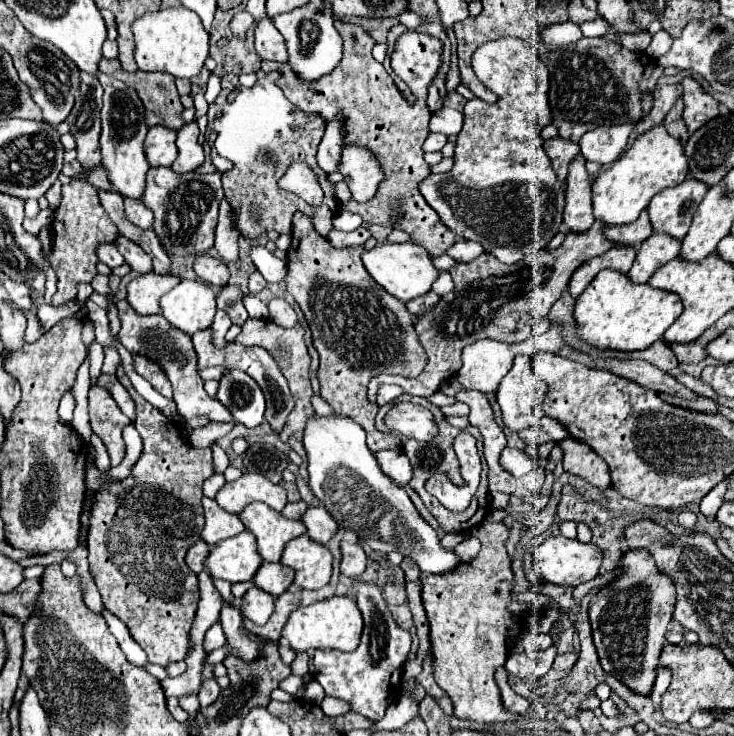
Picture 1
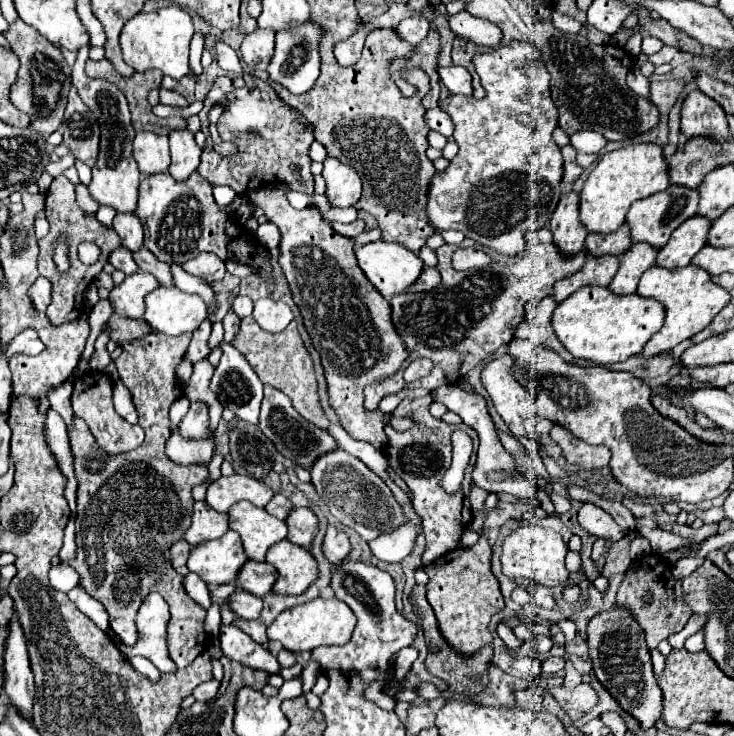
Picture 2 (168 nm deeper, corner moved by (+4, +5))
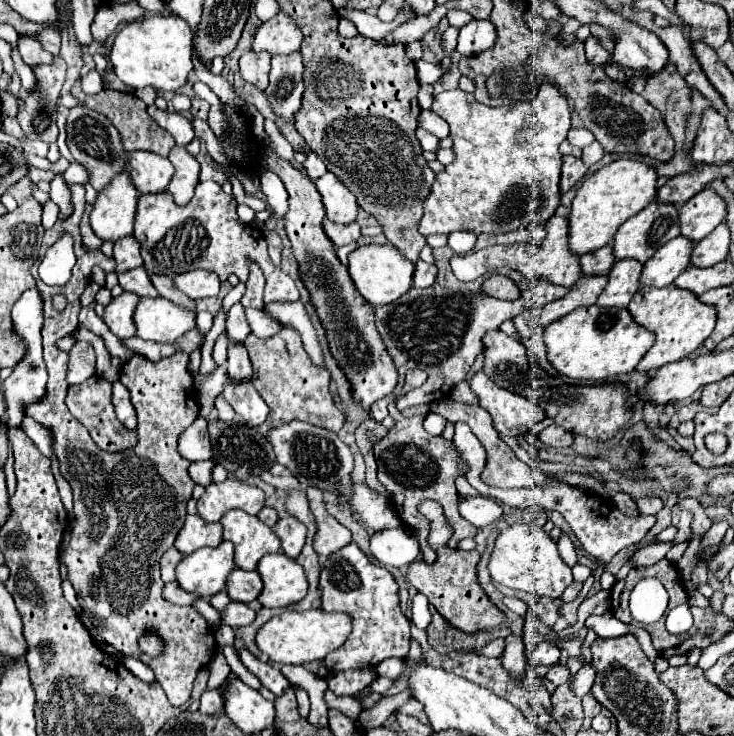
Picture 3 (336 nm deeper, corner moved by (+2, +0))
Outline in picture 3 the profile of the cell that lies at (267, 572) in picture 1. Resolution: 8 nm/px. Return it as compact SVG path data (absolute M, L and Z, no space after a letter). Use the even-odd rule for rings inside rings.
M233 569L231 577L227 577L227 595L231 601L251 603L257 599L259 591L263 589L263 581L257 571L241 571Z

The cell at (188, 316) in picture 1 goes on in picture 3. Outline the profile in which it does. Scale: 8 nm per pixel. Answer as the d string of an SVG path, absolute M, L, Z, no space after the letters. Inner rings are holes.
M143 297L135 307L135 337L155 343L173 343L195 327L195 315L163 297Z

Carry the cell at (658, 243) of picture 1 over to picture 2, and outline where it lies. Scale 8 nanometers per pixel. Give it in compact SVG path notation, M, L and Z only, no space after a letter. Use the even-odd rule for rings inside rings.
M633 244L623 256L621 256L621 266L613 282L609 284L609 290L615 294L633 294L637 290L641 274L655 266L657 262L657 252L655 248L649 248L649 244Z

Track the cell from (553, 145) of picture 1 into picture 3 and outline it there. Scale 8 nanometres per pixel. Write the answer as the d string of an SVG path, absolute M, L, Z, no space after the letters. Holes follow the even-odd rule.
M563 157L563 167L561 167L561 181L559 181L559 189L561 193L569 191L575 183L579 183L583 179L583 175L587 173L587 167L583 165L581 159L577 157Z

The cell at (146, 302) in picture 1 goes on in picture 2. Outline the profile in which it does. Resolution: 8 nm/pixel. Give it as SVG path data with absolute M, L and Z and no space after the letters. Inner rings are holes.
M137 270L135 274L127 276L119 286L115 286L109 294L113 310L127 318L143 318L145 314L145 296L159 288L157 278Z

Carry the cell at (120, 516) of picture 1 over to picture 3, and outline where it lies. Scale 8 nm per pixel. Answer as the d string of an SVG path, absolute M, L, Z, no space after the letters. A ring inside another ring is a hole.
M71 185L73 191L73 213L71 217L67 217L65 221L55 223L51 229L47 229L41 245L41 252L39 259L31 267L31 275L37 283L37 289L43 297L43 357L45 357L45 365L49 371L49 381L47 381L47 393L39 403L31 403L25 407L25 415L33 417L37 423L41 423L43 427L47 427L51 431L51 447L53 453L59 461L59 471L61 475L67 479L67 483L73 489L73 511L75 511L75 521L71 527L71 543L63 553L63 563L69 569L69 581L73 583L75 591L77 591L77 601L83 609L83 613L91 619L95 619L95 629L97 633L103 637L103 641L111 647L115 647L119 653L123 653L125 657L133 657L137 659L137 645L139 639L145 633L155 631L161 641L165 643L163 653L159 655L157 661L143 661L145 665L149 665L159 681L159 685L163 687L163 691L167 693L167 699L171 701L171 705L185 705L189 701L191 695L191 685L195 675L199 673L199 669L203 665L207 665L211 661L211 657L215 655L215 639L213 633L207 625L207 621L193 609L193 607L179 607L173 605L169 601L165 601L161 597L161 575L159 575L159 559L161 555L173 547L173 541L179 533L179 529L183 527L183 521L187 517L185 505L191 499L191 491L193 491L193 481L187 473L189 463L179 455L177 451L177 439L179 435L195 421L195 417L199 415L199 403L197 403L197 395L193 389L193 377L187 369L189 363L189 355L187 353L175 353L167 359L161 359L157 363L149 361L143 355L135 355L131 357L123 367L121 367L121 383L129 389L131 393L131 403L137 411L137 445L119 453L107 453L101 451L93 439L89 439L87 429L83 429L83 425L69 413L67 405L65 405L65 393L67 393L67 353L63 353L61 349L57 349L57 341L71 335L77 329L77 315L81 311L81 303L79 297L85 289L85 285L91 279L91 267L93 265L101 265L103 269L115 270L115 260L105 257L101 251L95 253L87 253L81 245L81 235L79 235L79 223L81 223L81 215L85 211L85 187L81 185ZM63 233L69 233L73 237L73 249L75 249L75 257L77 263L73 267L73 275L71 279L63 285L63 287L49 287L39 279L38 266L41 258L44 257L47 247L51 247ZM55 293L61 293L69 299L69 305L65 307L63 313L57 313L51 307L51 297Z

